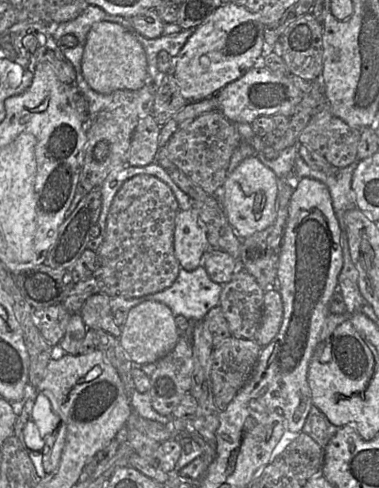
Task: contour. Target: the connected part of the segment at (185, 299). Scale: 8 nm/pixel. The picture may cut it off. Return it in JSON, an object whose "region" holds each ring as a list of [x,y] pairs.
{"region":[[[199,266],[192,271],[188,271],[181,268],[176,280],[167,289],[164,289],[163,291],[160,291],[157,293],[138,297],[138,298],[126,298],[123,296],[113,296],[110,298],[110,306],[113,313],[117,310],[128,313],[128,311],[132,307],[142,303],[143,301],[153,300],[168,306],[175,316],[183,315],[191,322],[198,322],[198,321],[203,321],[206,314],[213,307],[219,306],[219,299],[220,299],[222,286],[223,285],[219,283],[215,283],[209,278],[203,266]]]}

